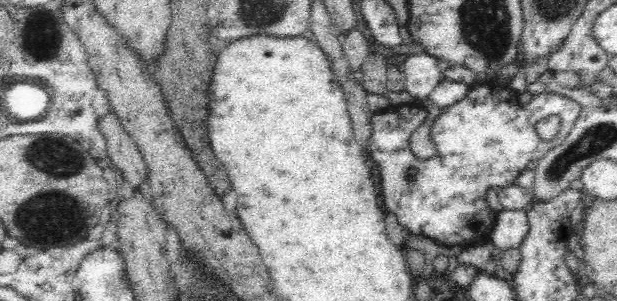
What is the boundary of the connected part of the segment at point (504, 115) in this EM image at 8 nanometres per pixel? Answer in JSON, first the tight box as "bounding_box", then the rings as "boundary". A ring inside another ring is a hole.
{"bounding_box":[368,79,581,252],"boundary":[[[481,79],[478,85],[472,86],[461,101],[446,107],[435,119],[430,138],[435,144],[437,155],[425,161],[419,161],[410,148],[411,134],[427,119],[425,107],[406,103],[372,114],[372,134],[368,141],[368,153],[381,172],[381,189],[383,189],[381,202],[385,211],[395,213],[395,217],[407,231],[429,237],[436,244],[444,245],[455,252],[489,241],[495,212],[485,201],[487,189],[493,187],[499,190],[501,187],[513,184],[529,161],[539,159],[567,137],[568,131],[574,126],[575,119],[579,117],[581,111],[581,106],[576,101],[552,92],[532,96],[528,104],[521,108],[517,95],[513,90],[503,88],[492,79]],[[550,115],[559,117],[559,130],[552,140],[543,140],[537,135],[533,126],[537,121]],[[411,167],[417,169],[417,175],[413,181],[408,181],[407,171]]]}

